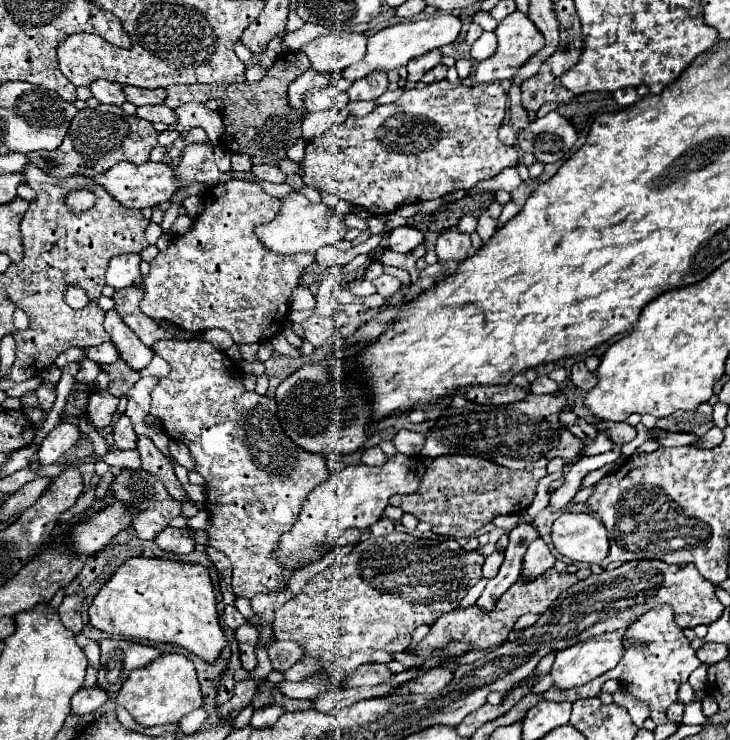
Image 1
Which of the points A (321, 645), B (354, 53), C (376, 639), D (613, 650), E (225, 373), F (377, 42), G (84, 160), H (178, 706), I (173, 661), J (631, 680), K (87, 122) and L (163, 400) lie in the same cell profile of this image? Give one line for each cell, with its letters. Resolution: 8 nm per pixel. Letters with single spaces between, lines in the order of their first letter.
A C
B
D
E L
F
G K
H I
J

